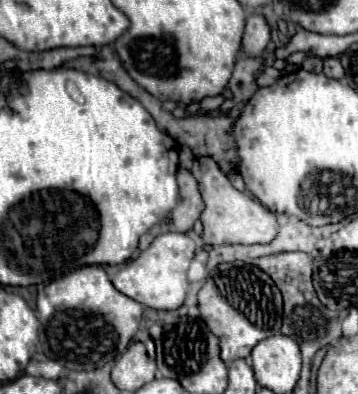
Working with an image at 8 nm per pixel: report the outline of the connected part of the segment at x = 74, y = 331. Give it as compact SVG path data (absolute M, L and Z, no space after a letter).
M100 265L82 266L72 271L72 274L54 280L44 288L44 296L38 300L36 316L40 320L40 344L48 358L60 362L68 370L96 370L106 362L112 362L118 354L124 354L128 342L138 332L142 318L142 304L118 292L108 280L106 272Z

